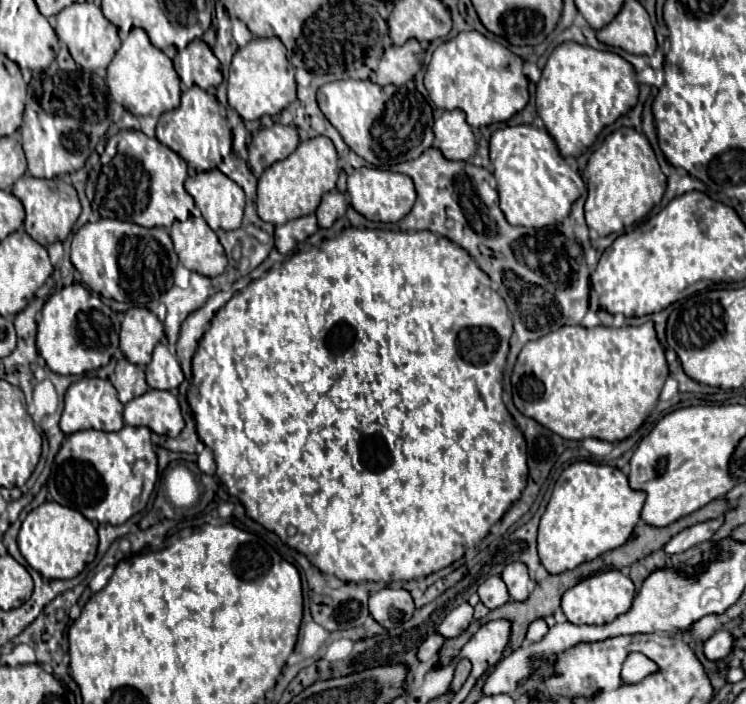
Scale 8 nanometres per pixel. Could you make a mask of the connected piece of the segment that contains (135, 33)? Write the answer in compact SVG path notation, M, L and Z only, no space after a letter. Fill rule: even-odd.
M131 29L129 37L123 41L123 45L107 67L107 87L111 97L135 117L151 115L157 119L161 113L175 109L179 105L181 93L179 83L181 81L173 69L171 59L151 45L143 29Z

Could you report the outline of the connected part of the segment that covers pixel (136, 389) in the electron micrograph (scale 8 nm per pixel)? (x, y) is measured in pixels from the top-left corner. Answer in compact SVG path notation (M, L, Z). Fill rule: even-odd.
M121 359L115 367L115 373L111 377L117 393L119 393L119 401L127 403L133 397L141 395L147 391L147 383L145 383L145 375L143 369L135 363L129 363L127 359Z

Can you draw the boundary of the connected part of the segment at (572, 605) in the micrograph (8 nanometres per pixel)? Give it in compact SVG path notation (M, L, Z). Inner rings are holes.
M613 569L613 571L603 571L593 577L587 577L587 579L579 581L575 587L567 589L561 599L561 609L567 617L567 621L571 621L575 625L583 625L583 623L605 625L631 609L633 595L635 595L635 587L633 587L631 579L625 577L621 571Z

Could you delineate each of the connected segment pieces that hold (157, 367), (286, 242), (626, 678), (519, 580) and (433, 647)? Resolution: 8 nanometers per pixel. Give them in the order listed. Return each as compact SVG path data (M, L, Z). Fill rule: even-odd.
M159 343L153 349L153 359L147 365L147 383L153 389L175 389L183 383L183 371L175 355L169 353L169 349Z
M315 213L303 215L283 225L277 225L275 227L275 247L279 249L279 253L289 253L297 243L311 237L317 229L319 227L317 227Z
M629 653L623 663L623 683L637 685L649 673L657 673L657 671L659 671L659 667L643 653Z
M519 561L517 563L509 563L503 573L501 573L501 579L509 591L509 597L513 601L525 601L531 593L531 579L527 575L527 569L525 565L521 565Z
M429 635L429 637L427 637L427 639L417 647L417 659L423 661L423 663L427 663L427 661L435 663L435 661L437 661L437 653L439 653L443 641L445 641L443 637Z

